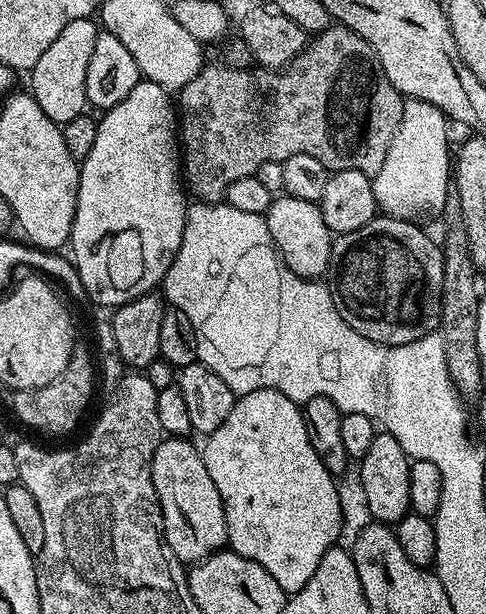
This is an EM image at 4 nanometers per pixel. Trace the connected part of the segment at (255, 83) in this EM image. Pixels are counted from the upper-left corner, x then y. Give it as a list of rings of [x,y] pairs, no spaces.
[[[339,23],[329,24],[328,28],[315,34],[301,53],[293,59],[292,64],[283,71],[273,71],[263,67],[231,69],[229,65],[223,63],[205,64],[200,73],[194,75],[178,93],[178,141],[182,146],[182,173],[186,178],[187,192],[200,203],[223,202],[224,193],[230,187],[230,183],[234,183],[234,179],[254,177],[258,167],[262,167],[262,163],[284,162],[286,159],[290,159],[290,155],[314,155],[314,159],[318,159],[318,163],[322,163],[329,171],[353,169],[375,175],[386,159],[386,151],[390,147],[390,139],[394,139],[394,135],[398,131],[398,123],[402,123],[404,103],[405,98],[392,86],[390,79],[386,79],[370,43],[366,43],[366,39],[362,39],[362,35],[350,31],[345,25]]]

